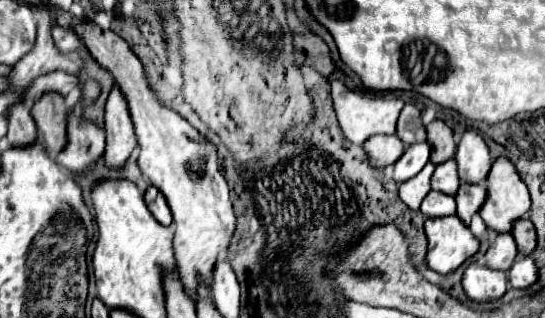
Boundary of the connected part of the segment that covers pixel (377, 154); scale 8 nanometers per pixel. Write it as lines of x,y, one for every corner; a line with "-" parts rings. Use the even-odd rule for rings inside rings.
395,134
393,136
371,136
363,148
373,168
385,168
389,164
395,164
405,152
405,144

